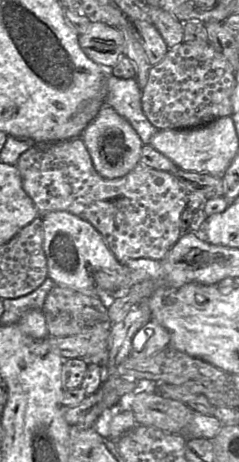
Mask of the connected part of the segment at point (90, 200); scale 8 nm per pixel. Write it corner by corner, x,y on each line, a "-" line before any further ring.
80,137
51,143
35,143
20,156
16,166
23,189
36,205
39,216
53,211
66,211
87,220
102,235
111,252
122,263
139,258
162,261
182,236
182,213
188,205
188,191
172,173
139,163
123,177
103,178
96,171

